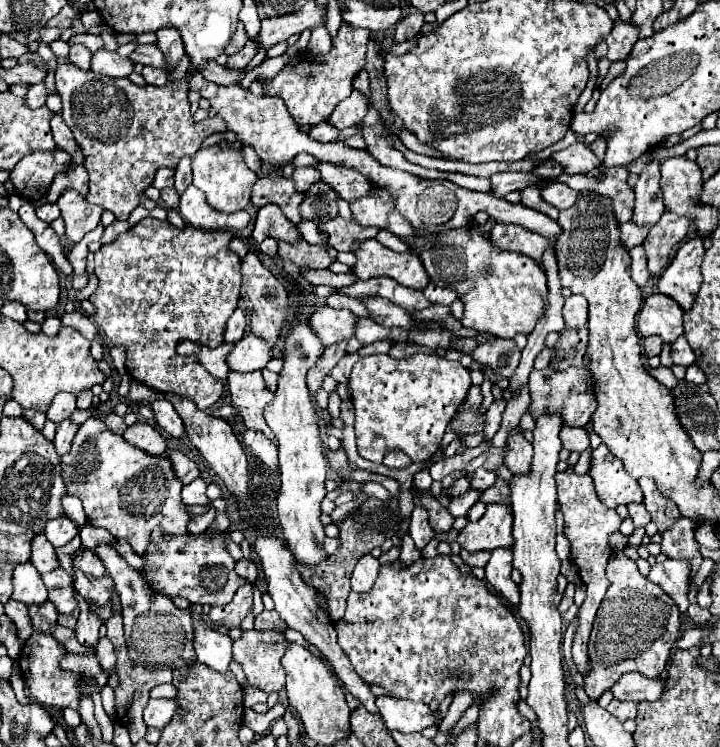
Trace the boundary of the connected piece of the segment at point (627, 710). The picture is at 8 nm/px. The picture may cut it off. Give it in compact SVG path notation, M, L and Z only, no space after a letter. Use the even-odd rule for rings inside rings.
M611 700L611 704L607 706L607 712L613 714L615 718L619 718L621 722L629 720L629 718L635 718L635 710L637 710L637 702L631 702L631 700Z

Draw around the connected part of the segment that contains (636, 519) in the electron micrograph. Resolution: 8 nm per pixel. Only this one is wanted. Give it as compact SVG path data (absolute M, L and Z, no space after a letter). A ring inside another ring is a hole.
M631 502L631 504L627 504L627 510L629 510L629 516L631 516L631 520L633 520L635 526L645 526L651 520L649 512L645 510L645 504Z

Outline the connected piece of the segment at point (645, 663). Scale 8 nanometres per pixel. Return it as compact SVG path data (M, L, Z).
M613 552L607 564L607 578L611 582L589 640L591 674L585 678L585 692L597 700L623 674L639 672L647 678L659 678L671 656L671 648L681 636L681 612L673 598L657 584L649 582L623 552Z

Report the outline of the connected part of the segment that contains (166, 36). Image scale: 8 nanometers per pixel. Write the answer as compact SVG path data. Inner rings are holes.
M161 28L157 32L157 46L161 48L165 62L167 62L167 70L175 70L175 66L179 64L179 60L185 56L185 48L181 46L181 36L177 34L177 30L173 28Z

